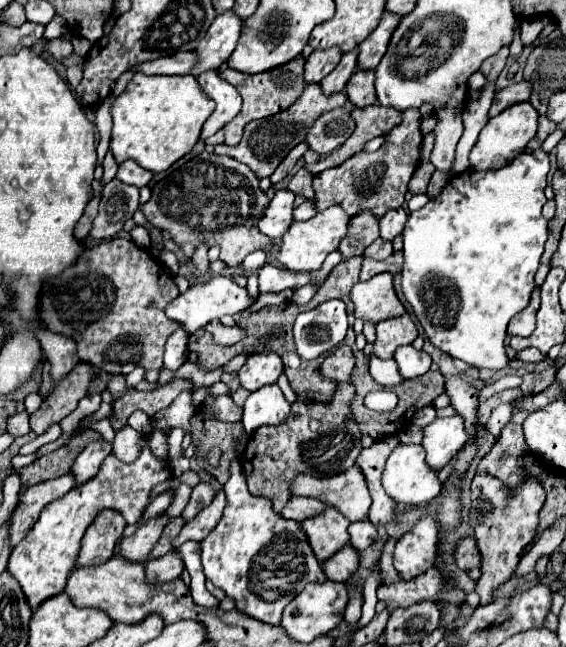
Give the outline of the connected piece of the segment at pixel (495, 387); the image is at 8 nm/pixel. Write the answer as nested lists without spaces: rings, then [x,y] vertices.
[[[508,374],[501,378],[500,380],[496,381],[493,384],[488,385],[486,387],[485,395],[483,396],[483,391],[478,395],[478,401],[479,403],[483,403],[486,401],[486,399],[490,398],[494,394],[499,393],[500,391],[503,391],[505,389],[519,387],[523,382],[523,377],[519,377],[514,374]]]

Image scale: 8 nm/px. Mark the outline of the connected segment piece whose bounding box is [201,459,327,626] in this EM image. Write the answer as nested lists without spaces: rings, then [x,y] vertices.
[[[239,459],[231,462],[230,477],[223,485],[223,490],[227,498],[223,518],[219,520],[215,530],[201,542],[203,572],[205,572],[207,580],[211,580],[217,588],[225,590],[225,594],[235,600],[239,612],[243,612],[251,618],[257,618],[261,622],[279,626],[283,608],[305,588],[305,584],[309,584],[309,582],[323,584],[327,580],[323,566],[317,560],[317,556],[307,540],[307,534],[301,530],[301,524],[297,520],[283,518],[281,514],[277,514],[273,510],[273,506],[267,498],[253,496],[249,492]]]

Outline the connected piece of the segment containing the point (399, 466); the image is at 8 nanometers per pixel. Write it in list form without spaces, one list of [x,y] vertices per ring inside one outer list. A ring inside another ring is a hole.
[[[401,444],[393,450],[383,472],[383,488],[387,490],[387,494],[391,494],[391,498],[395,498],[395,502],[413,506],[425,504],[441,492],[441,486],[443,482],[439,480],[439,470],[429,468],[429,464],[425,462],[425,448],[421,444]]]

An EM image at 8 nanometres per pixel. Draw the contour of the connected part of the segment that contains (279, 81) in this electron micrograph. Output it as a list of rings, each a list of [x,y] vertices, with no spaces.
[[[297,56],[295,60],[283,64],[283,66],[277,66],[273,70],[267,70],[267,72],[261,72],[261,74],[243,74],[243,72],[237,72],[237,70],[223,70],[221,76],[227,78],[227,82],[231,82],[235,88],[239,88],[239,94],[243,96],[243,108],[241,112],[225,124],[223,132],[225,132],[225,142],[229,146],[235,146],[241,136],[243,136],[243,128],[251,122],[251,120],[261,120],[261,118],[267,118],[267,116],[273,116],[285,108],[289,108],[299,96],[301,92],[305,90],[307,82],[305,82],[305,58]]]

